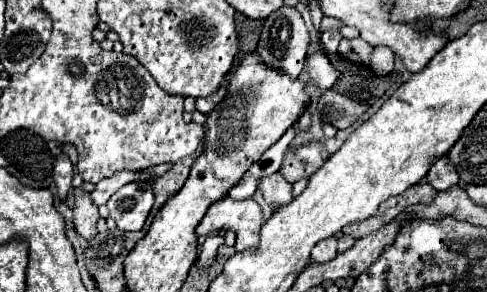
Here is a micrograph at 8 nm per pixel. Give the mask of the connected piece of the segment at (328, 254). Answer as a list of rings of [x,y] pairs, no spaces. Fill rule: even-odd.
[[[328,237],[328,239],[322,239],[320,243],[316,243],[316,247],[312,249],[312,259],[316,263],[328,263],[336,257],[336,247],[338,247],[338,241],[336,237]]]

